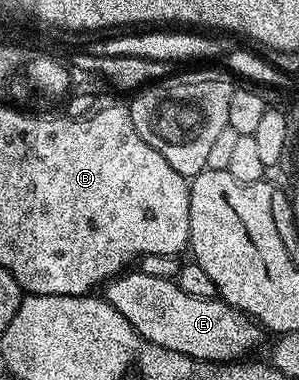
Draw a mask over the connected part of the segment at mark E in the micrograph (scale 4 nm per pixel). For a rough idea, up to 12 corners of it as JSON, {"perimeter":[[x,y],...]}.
{"perimeter":[[115,275],[101,294],[146,342],[231,364],[265,337],[178,281]]}

